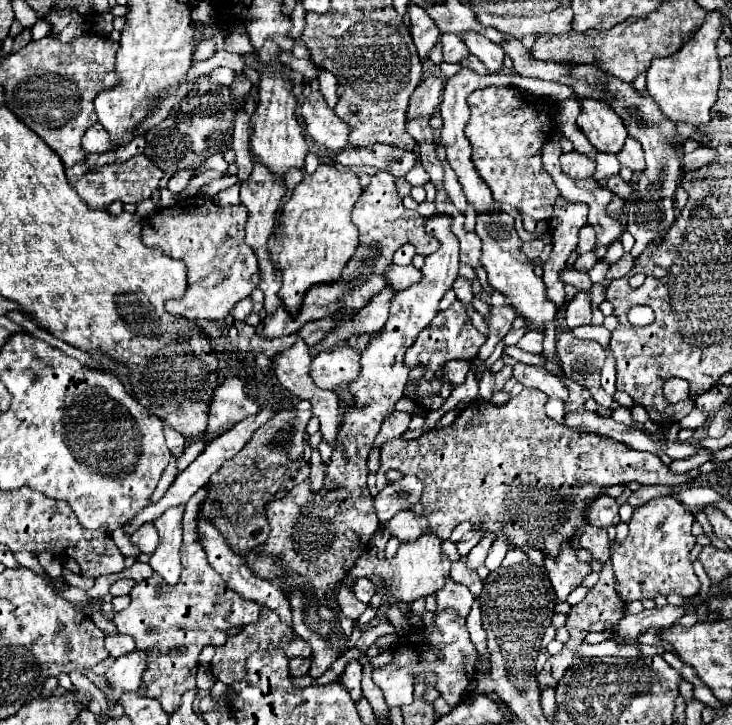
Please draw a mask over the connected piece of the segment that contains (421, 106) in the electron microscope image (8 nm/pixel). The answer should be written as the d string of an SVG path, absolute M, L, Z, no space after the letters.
M430 76L422 80L416 90L410 96L410 106L408 106L408 118L416 116L432 116L438 110L442 96L442 80L436 76Z

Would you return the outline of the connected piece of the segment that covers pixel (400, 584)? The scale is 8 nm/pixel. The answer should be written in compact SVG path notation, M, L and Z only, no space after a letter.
M430 532L422 534L422 538L414 542L402 542L396 556L390 560L382 560L376 572L380 572L386 586L386 594L390 598L394 598L398 604L410 604L416 598L430 596L444 586L444 580L450 572L450 560L442 552L442 540Z

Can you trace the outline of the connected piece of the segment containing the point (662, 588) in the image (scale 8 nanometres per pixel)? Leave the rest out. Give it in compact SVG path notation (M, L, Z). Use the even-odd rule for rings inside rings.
M674 496L654 498L634 510L628 538L622 544L610 542L616 580L628 592L626 602L652 600L654 594L668 596L670 592L690 598L700 592L700 580L690 562L690 552L696 544L696 538L690 532L692 522L694 516Z

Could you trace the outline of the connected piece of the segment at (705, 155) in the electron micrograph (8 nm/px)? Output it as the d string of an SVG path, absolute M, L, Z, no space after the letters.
M696 148L694 152L690 152L690 154L684 156L682 168L684 168L684 172L690 172L694 168L700 168L700 166L708 164L714 158L716 158L716 152L712 148Z

